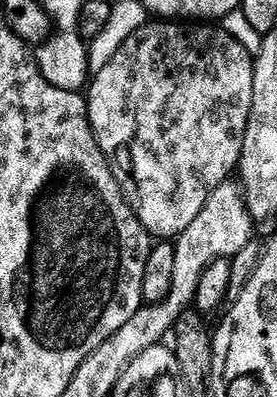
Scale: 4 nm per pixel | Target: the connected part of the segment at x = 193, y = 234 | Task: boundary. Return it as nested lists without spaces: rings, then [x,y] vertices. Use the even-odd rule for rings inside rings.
[[[228,181],[213,189],[209,201],[205,201],[201,213],[197,213],[193,225],[189,225],[189,229],[185,229],[185,233],[181,233],[173,243],[176,257],[173,273],[177,277],[187,271],[188,292],[194,293],[201,281],[201,273],[205,273],[209,264],[218,259],[232,260],[237,253],[241,253],[241,249],[245,249],[245,245],[253,242],[251,226],[253,220],[238,182]]]

